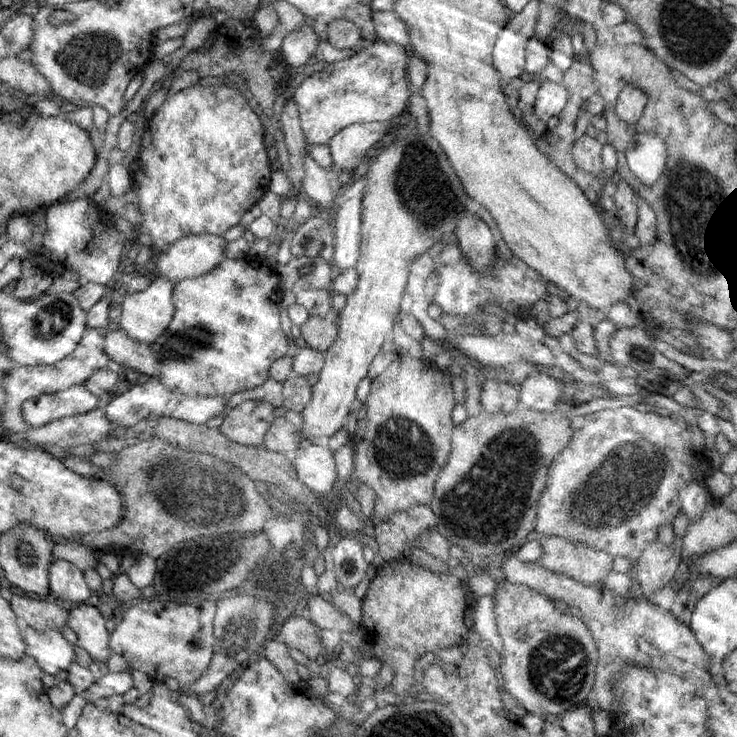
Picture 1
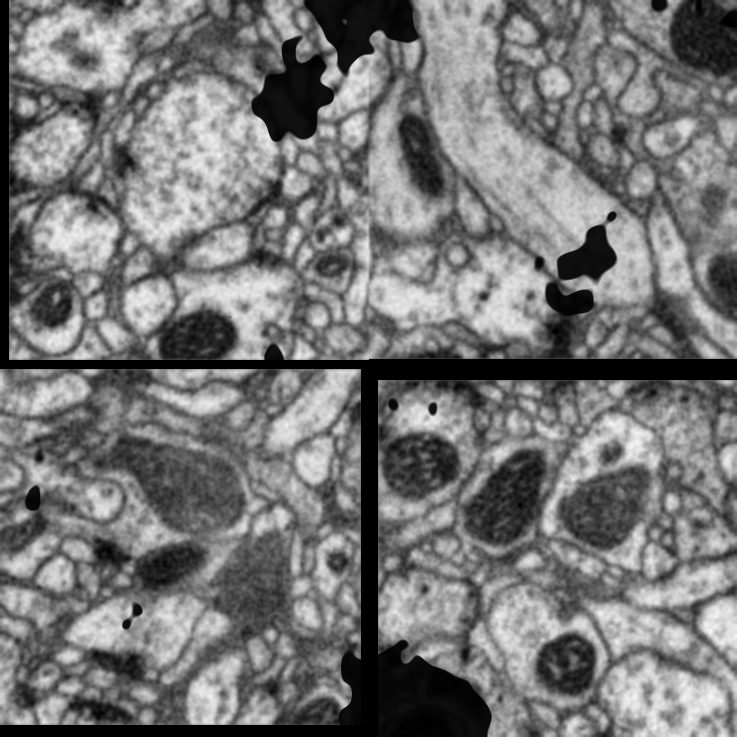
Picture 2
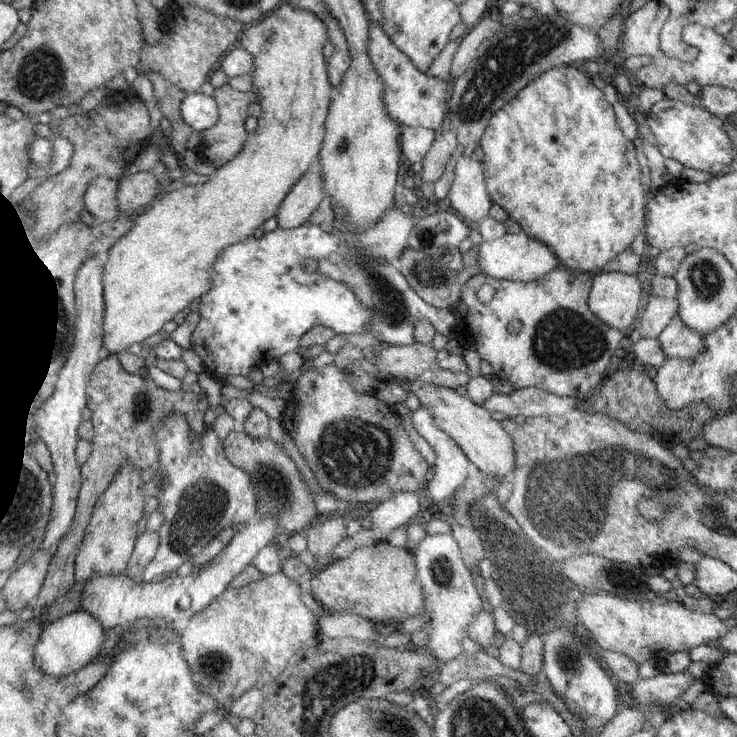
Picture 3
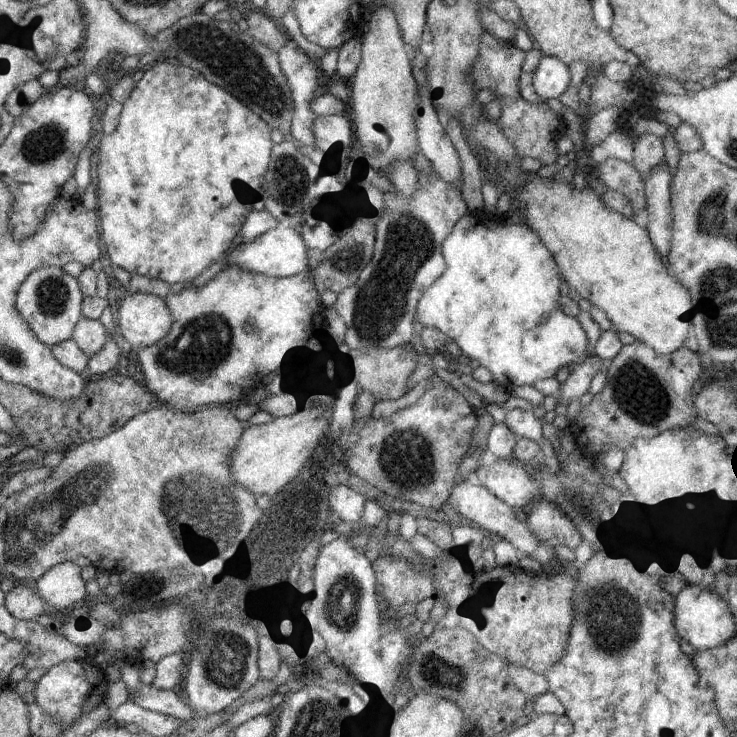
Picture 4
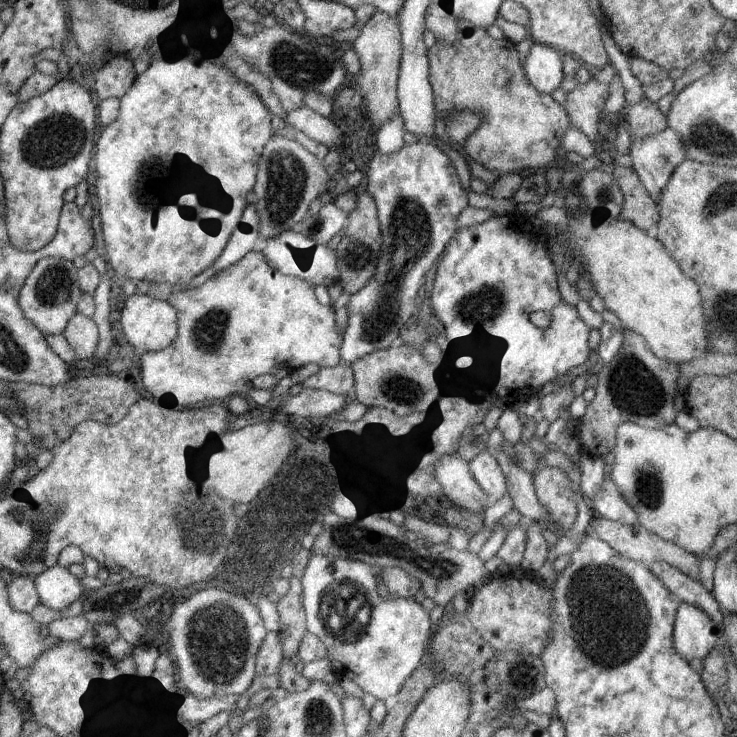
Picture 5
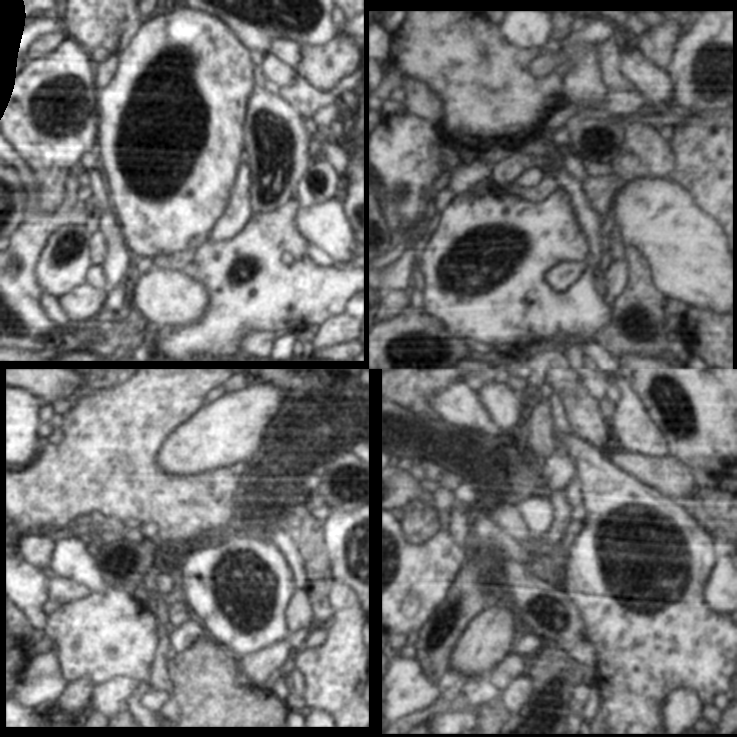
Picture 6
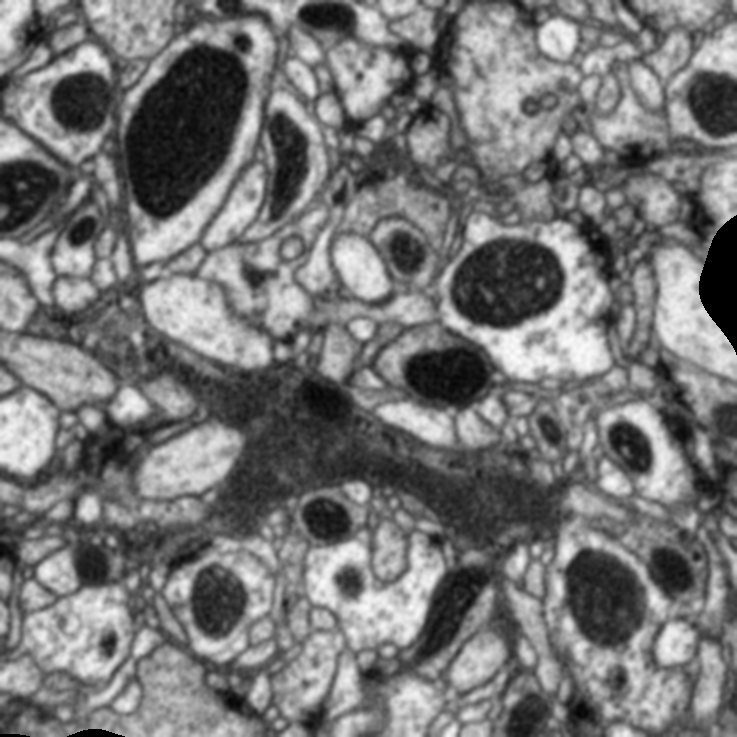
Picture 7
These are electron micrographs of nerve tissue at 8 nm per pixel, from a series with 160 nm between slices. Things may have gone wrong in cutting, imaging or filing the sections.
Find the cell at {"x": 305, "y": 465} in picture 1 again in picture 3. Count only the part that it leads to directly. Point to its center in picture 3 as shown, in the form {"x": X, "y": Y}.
{"x": 451, "y": 463}

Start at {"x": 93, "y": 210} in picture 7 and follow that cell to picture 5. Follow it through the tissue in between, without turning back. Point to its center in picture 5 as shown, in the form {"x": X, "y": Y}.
{"x": 50, "y": 297}

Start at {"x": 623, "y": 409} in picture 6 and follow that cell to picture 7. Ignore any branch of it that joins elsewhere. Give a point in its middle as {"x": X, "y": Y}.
{"x": 612, "y": 479}

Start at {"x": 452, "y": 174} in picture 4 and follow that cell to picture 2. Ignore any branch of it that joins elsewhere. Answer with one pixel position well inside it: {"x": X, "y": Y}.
{"x": 474, "y": 216}

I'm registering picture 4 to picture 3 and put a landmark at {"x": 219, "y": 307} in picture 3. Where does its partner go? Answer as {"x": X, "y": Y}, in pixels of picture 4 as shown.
{"x": 543, "y": 308}

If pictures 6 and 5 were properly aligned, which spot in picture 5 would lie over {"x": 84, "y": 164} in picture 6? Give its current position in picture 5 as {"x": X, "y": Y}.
{"x": 77, "y": 195}

